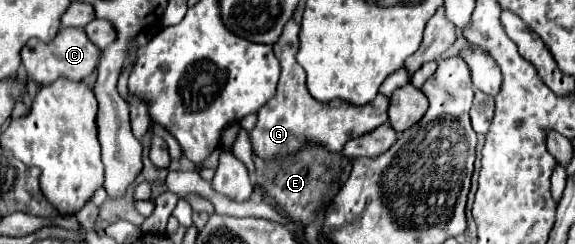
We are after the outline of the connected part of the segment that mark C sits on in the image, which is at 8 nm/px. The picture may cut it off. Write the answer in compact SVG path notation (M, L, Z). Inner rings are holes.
M61 28L57 32L55 40L49 44L35 40L35 38L29 40L21 50L21 60L23 60L27 76L31 80L35 80L37 84L55 82L55 78L59 78L59 76L65 76L69 80L83 80L85 76L89 76L95 70L95 66L99 62L99 50L87 38L83 28Z

